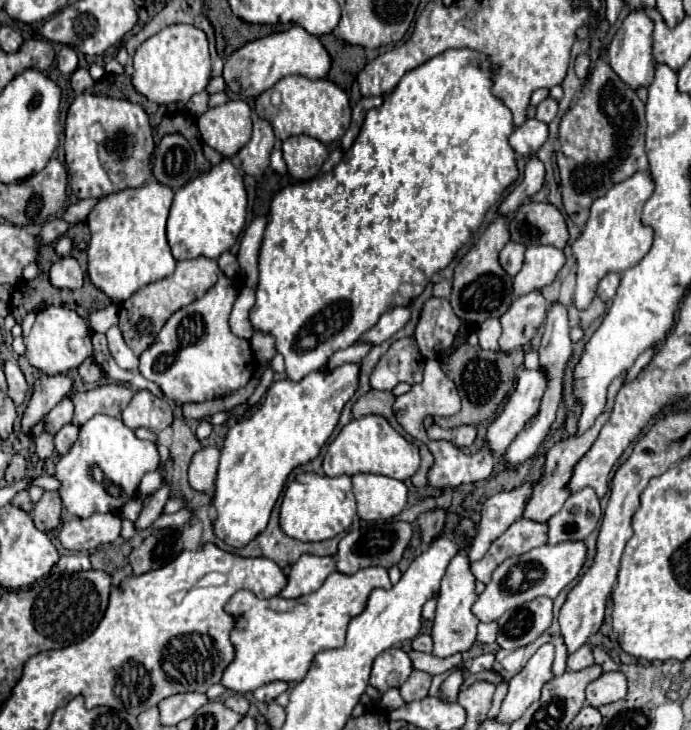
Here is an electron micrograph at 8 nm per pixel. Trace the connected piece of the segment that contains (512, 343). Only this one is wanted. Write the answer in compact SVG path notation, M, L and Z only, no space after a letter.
M534 290L526 296L520 296L512 302L512 306L500 316L502 336L500 336L500 350L510 354L514 350L526 348L534 338L536 330L544 322L548 302L544 296Z

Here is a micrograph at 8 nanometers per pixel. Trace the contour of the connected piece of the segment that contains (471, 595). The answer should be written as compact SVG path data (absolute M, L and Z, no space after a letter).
M464 544L464 548L460 550L460 554L456 554L456 558L452 558L446 576L442 580L442 588L438 594L438 604L436 604L436 618L432 624L432 654L438 658L448 658L452 654L464 654L472 648L472 644L476 642L476 626L478 626L478 618L472 614L472 604L478 598L478 594L474 592L474 576L470 572L470 560L468 560L468 548Z

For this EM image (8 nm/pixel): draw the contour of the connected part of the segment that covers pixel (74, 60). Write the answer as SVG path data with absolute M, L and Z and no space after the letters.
M62 46L60 54L58 54L58 70L62 74L72 74L76 68L78 68L78 56L76 56L74 48Z

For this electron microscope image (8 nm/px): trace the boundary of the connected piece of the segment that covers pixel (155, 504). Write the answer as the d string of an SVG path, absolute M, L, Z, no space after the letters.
M164 484L158 492L154 492L152 496L148 496L144 500L144 508L142 508L140 516L134 522L136 532L144 532L154 524L154 520L164 512L164 506L166 506L168 498L170 498L170 486Z

